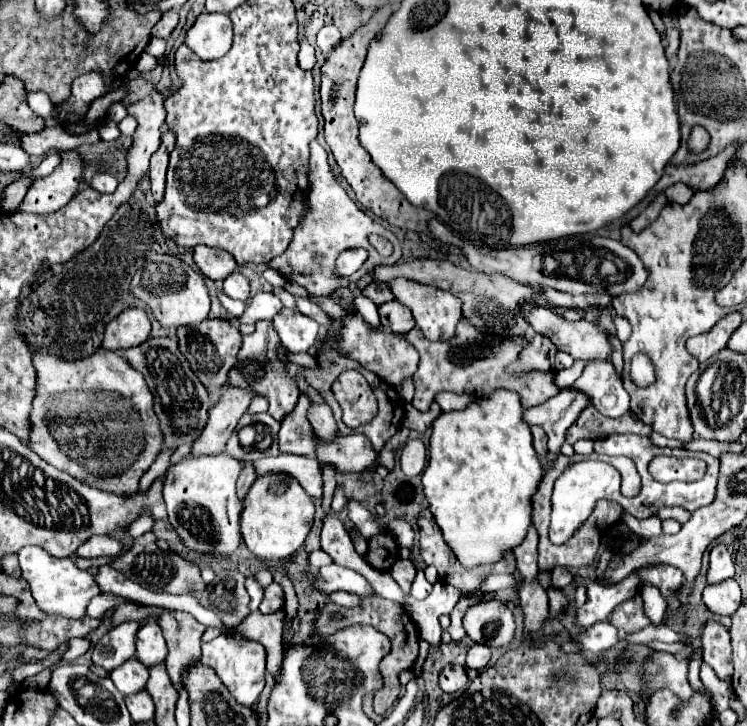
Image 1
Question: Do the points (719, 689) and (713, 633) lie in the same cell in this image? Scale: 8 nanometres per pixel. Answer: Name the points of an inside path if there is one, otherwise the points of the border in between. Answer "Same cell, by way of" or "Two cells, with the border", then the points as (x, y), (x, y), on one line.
Two cells, with the border (702, 659), (715, 671), (719, 679), (732, 684)

